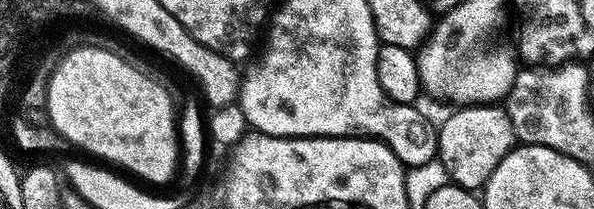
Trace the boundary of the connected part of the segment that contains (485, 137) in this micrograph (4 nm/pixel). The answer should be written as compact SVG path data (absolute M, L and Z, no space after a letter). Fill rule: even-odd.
M495 103L457 107L444 121L439 121L438 133L438 161L445 167L449 181L473 190L483 189L490 174L498 170L498 162L502 162L517 143L507 111Z

